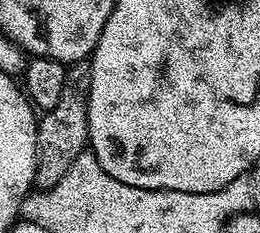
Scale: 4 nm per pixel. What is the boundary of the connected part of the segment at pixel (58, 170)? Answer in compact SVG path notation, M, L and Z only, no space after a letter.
M73 65L68 68L67 79L63 85L63 97L55 109L44 112L37 120L37 177L36 186L41 191L51 189L67 169L71 169L75 157L89 147L89 122L87 105L89 104L89 81L84 66Z

